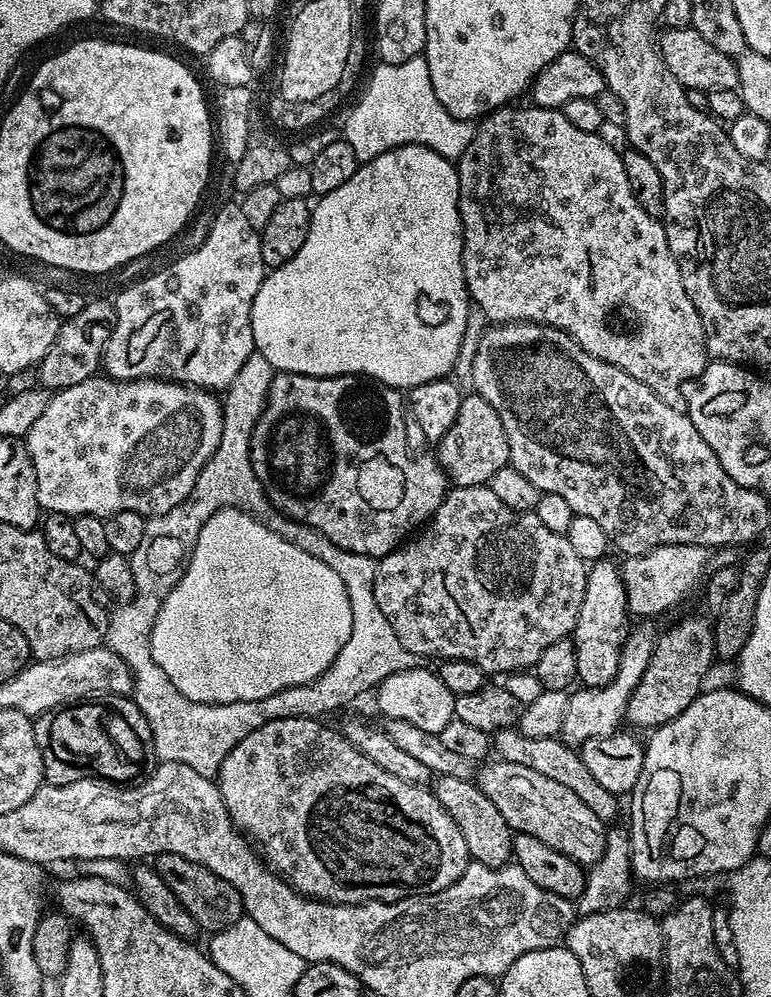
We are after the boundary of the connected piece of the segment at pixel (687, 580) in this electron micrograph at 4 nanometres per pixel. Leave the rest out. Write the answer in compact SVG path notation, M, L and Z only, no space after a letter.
M663 544L641 556L628 556L620 568L620 583L628 599L628 611L636 618L652 618L682 599L696 584L696 579L706 572L704 563L710 556L709 549L699 544Z

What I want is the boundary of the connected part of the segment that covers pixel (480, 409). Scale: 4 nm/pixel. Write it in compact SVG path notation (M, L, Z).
M469 394L461 399L458 416L438 442L437 448L440 449L434 456L445 477L455 487L474 488L487 485L496 471L509 467L510 461L504 456L505 442L506 430L502 430L502 418L498 418L498 410L494 410L494 406L486 402L486 398Z

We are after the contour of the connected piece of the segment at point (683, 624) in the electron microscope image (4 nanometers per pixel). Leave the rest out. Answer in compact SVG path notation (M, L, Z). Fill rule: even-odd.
M688 616L673 628L661 631L650 662L628 698L627 723L655 730L678 718L678 714L700 695L699 683L713 663L714 630L702 617Z

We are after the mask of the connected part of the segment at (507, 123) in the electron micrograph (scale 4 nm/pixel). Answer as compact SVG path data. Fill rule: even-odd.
M505 106L487 113L475 125L474 138L470 146L466 146L458 161L460 204L458 228L464 233L464 286L471 303L473 300L489 316L489 321L498 324L527 322L560 328L592 356L618 366L626 374L638 378L638 382L642 382L654 395L662 398L666 406L684 412L686 408L684 383L687 380L699 381L710 357L704 345L702 318L698 318L698 312L694 310L694 302L690 302L690 294L686 294L686 286L682 286L681 270L668 245L663 223L657 217L646 214L642 206L638 206L630 190L630 182L626 178L623 155L610 150L610 146L602 142L600 135L578 130L578 126L566 122L563 111L555 108L516 107Z

